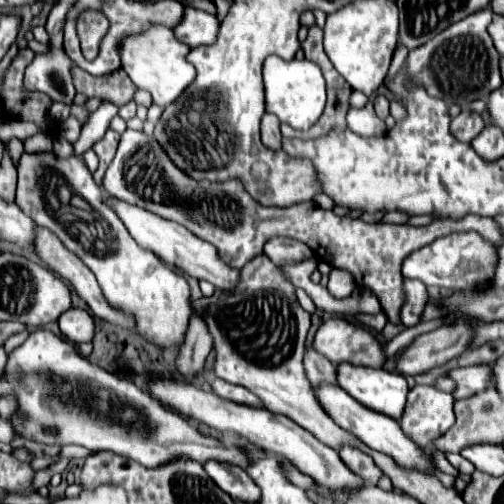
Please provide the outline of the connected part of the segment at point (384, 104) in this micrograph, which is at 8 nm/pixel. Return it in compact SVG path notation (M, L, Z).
M378 95L374 99L374 109L376 109L376 115L384 121L390 115L390 101L384 95Z

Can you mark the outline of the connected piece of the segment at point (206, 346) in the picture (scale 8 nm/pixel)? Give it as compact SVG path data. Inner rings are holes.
M194 313L190 319L190 327L188 327L184 345L178 349L176 365L178 365L180 373L194 375L198 371L202 371L210 349L212 349L212 345L210 345L210 331L206 329L206 321L202 321L202 317L198 317L198 313Z

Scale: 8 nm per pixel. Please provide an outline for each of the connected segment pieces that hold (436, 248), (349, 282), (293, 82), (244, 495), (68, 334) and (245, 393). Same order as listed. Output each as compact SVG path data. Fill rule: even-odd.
M454 233L424 245L422 249L410 253L402 263L402 275L410 279L420 279L424 285L436 285L444 289L464 291L486 287L494 283L494 265L498 265L498 245L482 241L478 233Z
M332 267L327 289L334 297L348 297L355 287L355 281L350 273L343 269Z
M270 55L264 61L264 87L266 87L266 111L276 115L282 123L294 129L310 129L322 115L326 105L326 83L316 63L304 59L284 61L278 55Z
M208 461L204 469L212 477L212 481L220 485L220 489L226 491L232 499L238 499L244 503L260 501L260 489L258 485L254 485L254 481L244 469L228 463L218 463L218 461Z
M68 309L60 315L60 331L72 343L92 341L94 337L94 317L84 309Z
M212 379L212 391L222 397L222 399L228 399L228 401L234 401L234 403L242 403L242 405L250 405L250 407L260 407L260 399L250 393L248 389L240 387L240 385L232 385L228 381L222 381L222 379Z

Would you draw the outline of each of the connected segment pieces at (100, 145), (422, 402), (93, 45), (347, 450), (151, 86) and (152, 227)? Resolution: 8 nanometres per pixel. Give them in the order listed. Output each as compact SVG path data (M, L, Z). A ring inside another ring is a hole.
M106 131L106 135L100 141L96 141L94 147L92 147L94 153L100 159L100 167L94 173L94 181L98 181L98 185L102 183L102 177L106 173L110 161L114 159L114 153L116 153L116 147L118 147L118 139L120 139L120 135L116 131Z
M418 385L408 393L400 427L406 437L428 449L454 425L452 405L454 397L450 393L438 393L430 385Z
M84 9L76 19L76 31L80 37L80 45L84 54L97 56L100 39L108 31L108 19L102 11L96 9Z
M342 447L340 451L340 459L344 461L344 465L356 473L358 477L362 477L366 481L366 485L376 485L378 479L382 477L382 471L378 469L378 465L372 461L372 457L368 457L366 453L354 449L354 447Z
M152 25L146 29L146 33L130 35L122 39L120 45L120 59L122 59L122 69L128 73L128 77L134 81L138 89L150 91L152 99L156 105L166 107L170 105L196 77L194 67L186 61L188 55L188 45L182 45L170 27L164 25Z
M106 197L106 205L110 205L114 209L114 213L118 213L120 221L126 225L126 229L130 231L130 235L136 239L136 243L152 253L156 253L162 261L166 261L168 265L176 265L180 269L184 269L190 277L196 277L196 279L206 279L210 281L214 287L220 287L220 289L234 289L234 285L238 283L238 271L236 269L230 269L220 257L218 257L218 251L194 237L186 227L174 223L174 221L168 221L168 219L162 219L138 205L130 205L126 201L118 201L116 197Z

